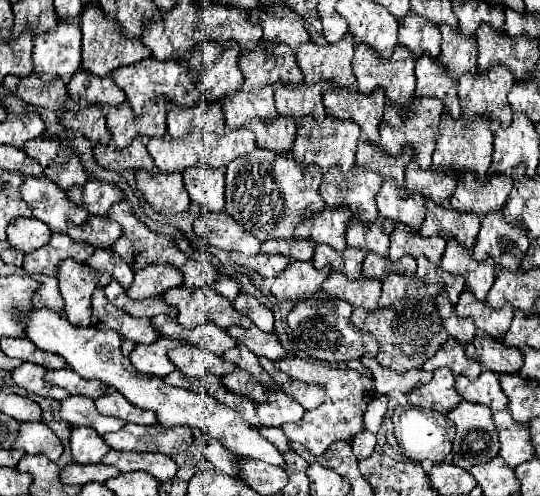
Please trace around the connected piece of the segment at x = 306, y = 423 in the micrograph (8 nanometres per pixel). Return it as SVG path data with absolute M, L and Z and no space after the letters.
M297 356L283 358L283 360L275 362L275 366L295 380L321 382L327 392L327 398L321 406L317 406L315 410L307 410L299 422L281 426L281 430L285 432L285 436L291 442L305 446L311 454L323 454L331 444L335 444L339 440L351 442L359 432L365 430L363 412L367 410L367 404L375 398L371 376L365 376L365 374L361 374L357 370L349 370L349 368L325 368L319 362L301 360Z

